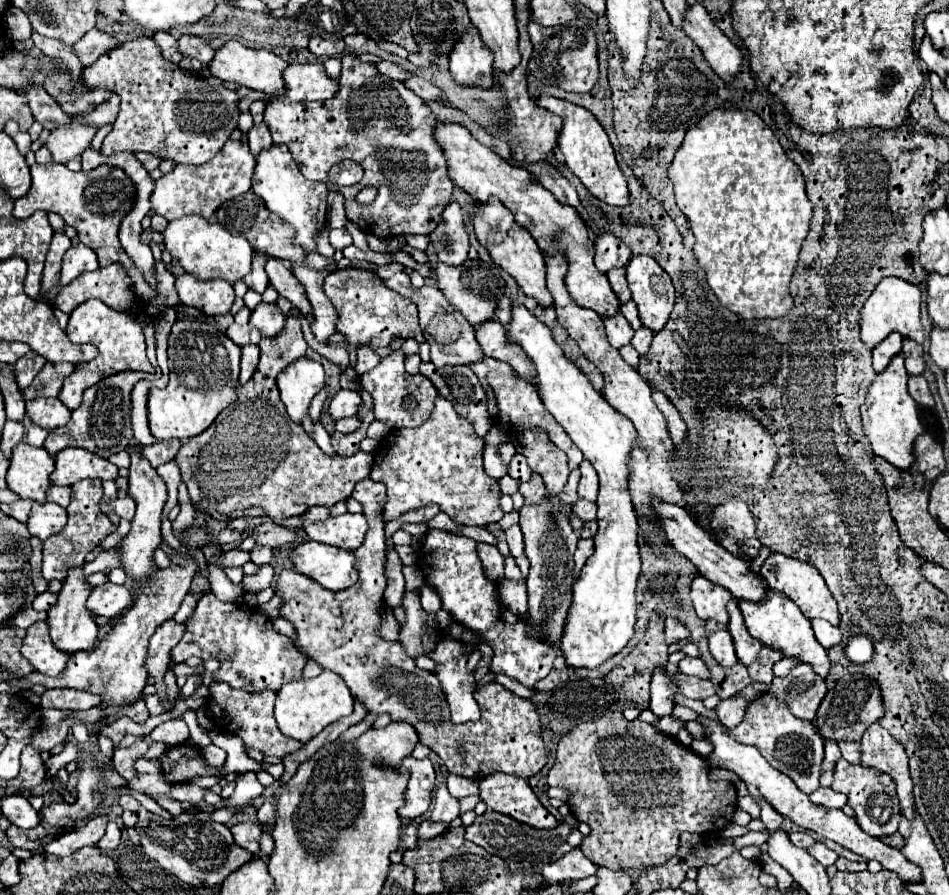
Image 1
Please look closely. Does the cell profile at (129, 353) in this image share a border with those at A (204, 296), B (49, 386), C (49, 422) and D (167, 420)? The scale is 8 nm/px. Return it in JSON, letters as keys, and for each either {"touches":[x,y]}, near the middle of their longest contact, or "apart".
{"A":"apart","B":{"touches":[64,379]},"C":{"touches":[64,403]},"D":"apart"}

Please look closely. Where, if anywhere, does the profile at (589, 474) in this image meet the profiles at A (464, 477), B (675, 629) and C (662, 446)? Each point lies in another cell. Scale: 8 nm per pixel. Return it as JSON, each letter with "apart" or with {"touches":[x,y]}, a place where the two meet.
{"A":"apart","B":"apart","C":"apart"}

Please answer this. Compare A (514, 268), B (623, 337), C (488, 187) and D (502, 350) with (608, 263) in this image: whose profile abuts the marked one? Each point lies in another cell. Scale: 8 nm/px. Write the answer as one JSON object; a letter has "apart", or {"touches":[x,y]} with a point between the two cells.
{"A":"apart","B":"apart","C":{"touches":[594,257]},"D":"apart"}

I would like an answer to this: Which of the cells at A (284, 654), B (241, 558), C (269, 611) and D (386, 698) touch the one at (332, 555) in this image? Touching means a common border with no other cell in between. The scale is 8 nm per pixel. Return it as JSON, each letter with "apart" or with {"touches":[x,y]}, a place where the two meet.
{"A":"apart","B":"apart","C":"apart","D":{"touches":[326,587]}}

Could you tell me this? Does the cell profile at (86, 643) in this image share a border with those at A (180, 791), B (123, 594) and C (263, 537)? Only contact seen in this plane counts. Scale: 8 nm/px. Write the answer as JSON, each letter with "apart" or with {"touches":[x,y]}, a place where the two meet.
{"A":"apart","B":{"touches":[86,603]},"C":"apart"}

